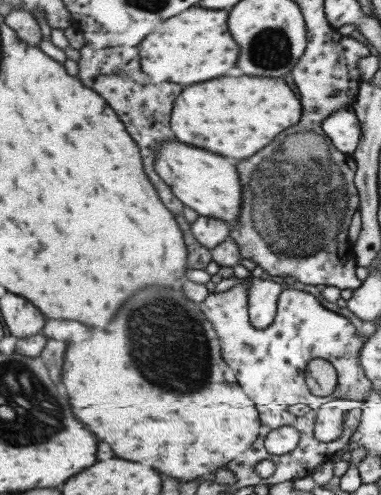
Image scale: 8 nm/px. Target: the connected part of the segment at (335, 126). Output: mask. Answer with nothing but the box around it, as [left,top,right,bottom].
[321,106,362,155]

